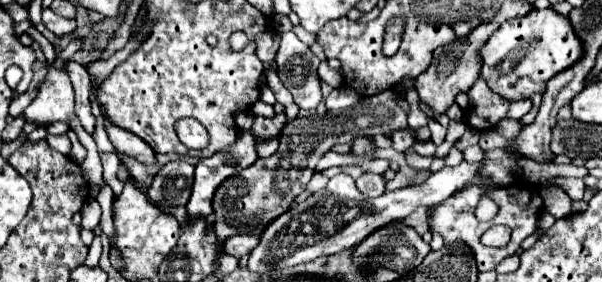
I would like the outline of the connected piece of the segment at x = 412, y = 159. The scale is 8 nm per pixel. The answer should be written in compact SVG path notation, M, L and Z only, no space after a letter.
M407 148L403 154L405 154L405 160L407 160L407 164L409 164L413 170L429 170L429 166L431 166L431 160L433 160L433 158L427 158L427 156L421 156L421 154L417 154L413 148Z

